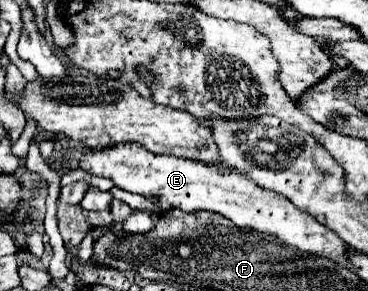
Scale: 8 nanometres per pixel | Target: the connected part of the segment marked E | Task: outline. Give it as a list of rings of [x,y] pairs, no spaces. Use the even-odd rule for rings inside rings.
[[[119,144],[105,152],[85,150],[81,154],[81,168],[95,176],[113,180],[115,186],[121,190],[143,196],[159,196],[159,206],[163,210],[171,210],[171,208],[181,208],[185,212],[211,210],[233,220],[233,224],[237,226],[249,226],[259,232],[273,234],[301,252],[325,256],[335,260],[337,264],[347,264],[347,256],[345,256],[347,246],[341,238],[335,236],[333,230],[319,224],[311,214],[297,210],[285,196],[263,190],[253,180],[237,172],[221,174],[207,164],[175,158],[175,156],[157,156],[137,144]]]

